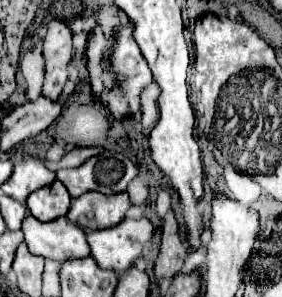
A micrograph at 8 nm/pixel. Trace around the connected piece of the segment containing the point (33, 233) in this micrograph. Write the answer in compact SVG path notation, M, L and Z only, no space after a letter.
M34 216L22 220L24 242L30 252L52 260L74 260L88 256L86 230L66 216L54 222L38 222Z

